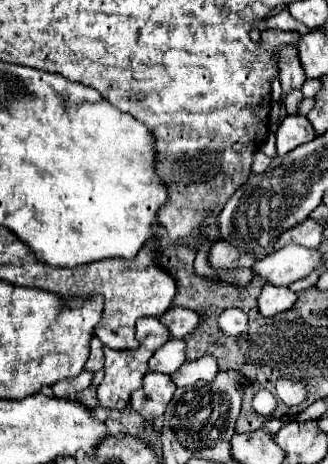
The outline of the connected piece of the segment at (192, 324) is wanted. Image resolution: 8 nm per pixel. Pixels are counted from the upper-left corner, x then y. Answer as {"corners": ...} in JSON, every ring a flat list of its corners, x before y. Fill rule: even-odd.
{"corners":[[169,308,159,320,165,322,165,326,171,330,171,336,185,338,197,330,201,316,189,308]]}

